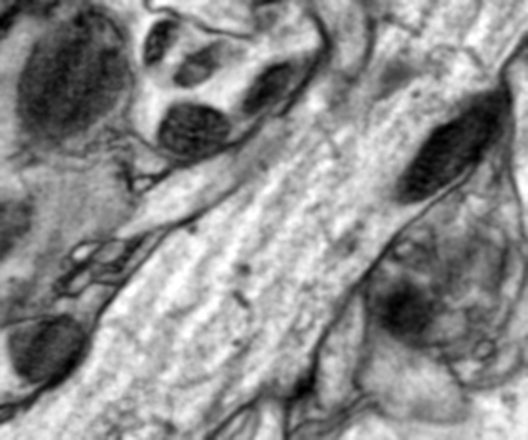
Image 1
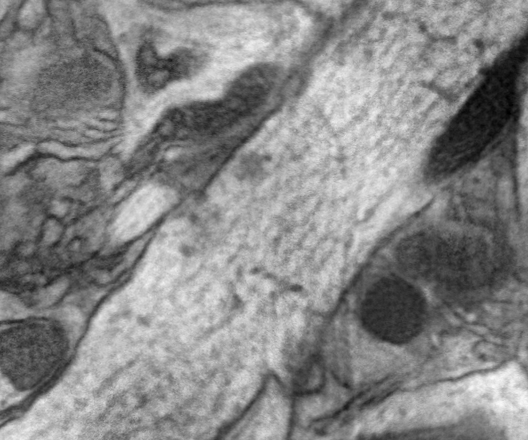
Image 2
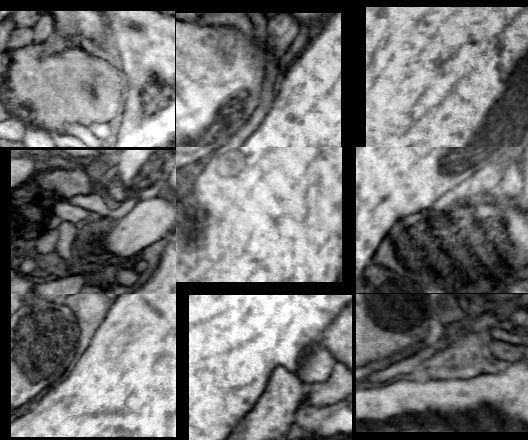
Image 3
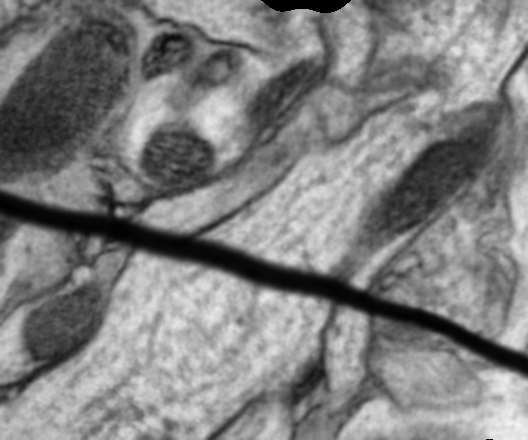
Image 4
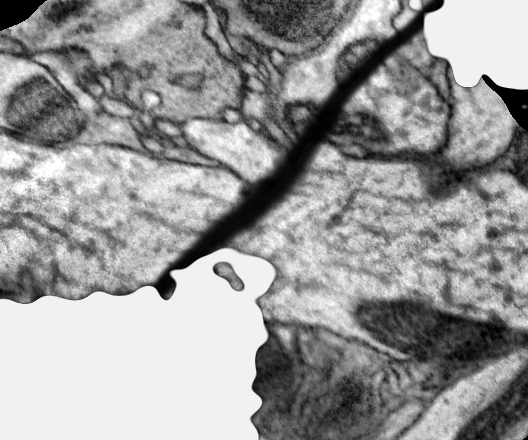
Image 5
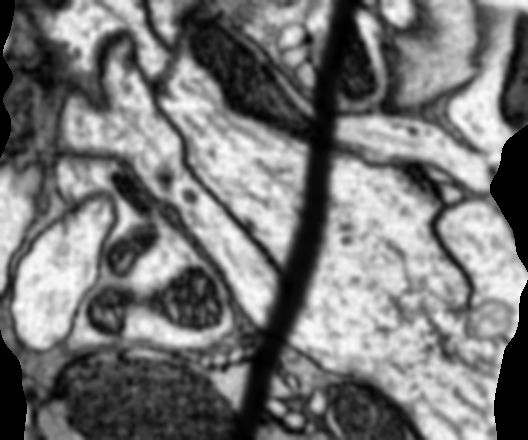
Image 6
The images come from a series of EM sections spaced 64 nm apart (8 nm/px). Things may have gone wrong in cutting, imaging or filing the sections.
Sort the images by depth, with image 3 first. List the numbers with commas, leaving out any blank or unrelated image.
3, 2, 5, 1, 4, 6

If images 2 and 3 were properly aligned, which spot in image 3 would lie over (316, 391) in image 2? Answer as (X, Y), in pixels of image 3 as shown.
(324, 379)

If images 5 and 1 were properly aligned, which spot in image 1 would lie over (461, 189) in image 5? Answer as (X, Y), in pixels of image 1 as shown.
(366, 35)

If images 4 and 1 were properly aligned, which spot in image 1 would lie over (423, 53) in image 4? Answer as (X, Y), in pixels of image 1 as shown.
(421, 44)

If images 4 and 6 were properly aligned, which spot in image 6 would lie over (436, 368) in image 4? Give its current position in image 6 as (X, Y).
(410, 42)

